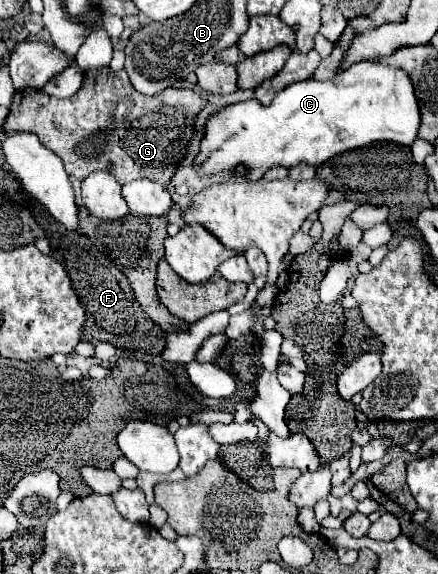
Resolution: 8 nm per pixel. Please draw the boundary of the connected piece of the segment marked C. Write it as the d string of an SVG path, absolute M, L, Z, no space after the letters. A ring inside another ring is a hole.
M361 61L327 81L305 79L305 81L287 85L281 93L277 93L271 105L257 105L257 101L251 99L251 101L235 103L221 109L207 121L207 133L205 133L205 139L201 141L201 151L195 157L195 165L199 167L201 173L213 175L213 173L233 173L233 169L243 163L249 167L249 171L243 173L243 177L249 177L253 181L253 179L261 179L265 171L275 165L293 167L305 161L317 167L343 151L357 149L377 141L413 145L413 141L417 139L419 123L421 123L419 103L415 97L411 77L403 69L397 69L391 65Z

